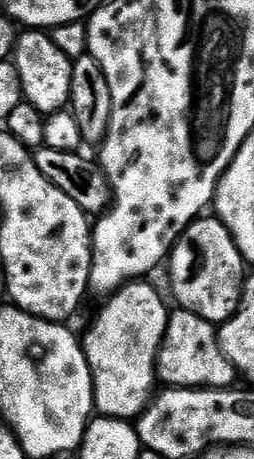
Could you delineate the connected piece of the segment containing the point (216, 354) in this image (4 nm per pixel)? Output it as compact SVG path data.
M176 310L167 321L167 334L159 349L157 376L173 388L229 388L236 383L236 369L219 346L216 325L193 312Z

